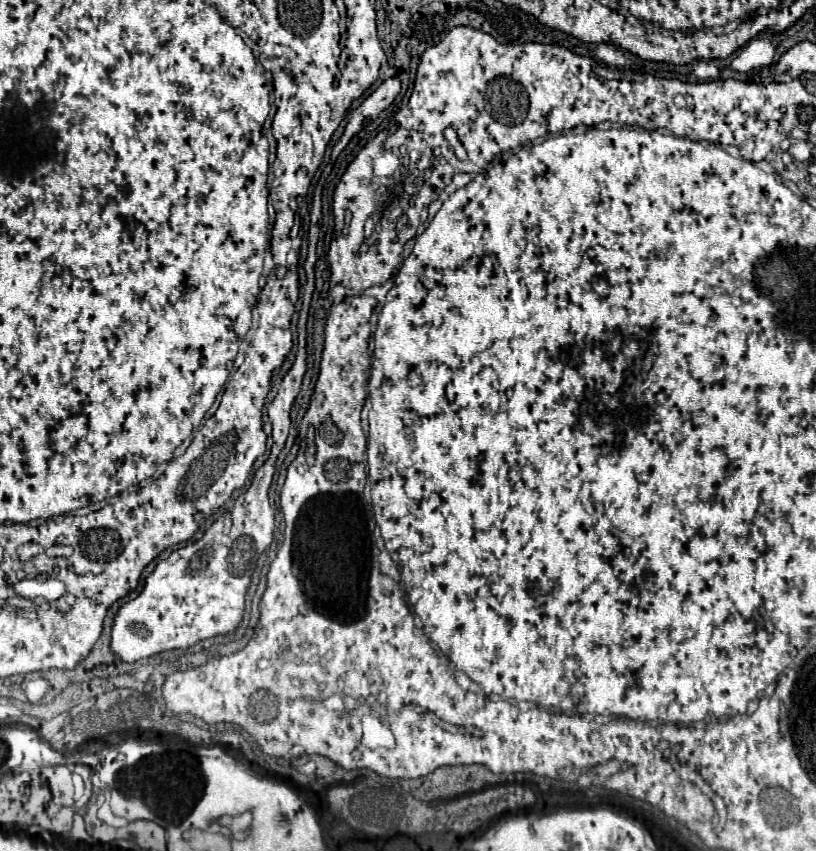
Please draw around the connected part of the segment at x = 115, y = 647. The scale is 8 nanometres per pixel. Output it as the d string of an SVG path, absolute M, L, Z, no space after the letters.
M396 77L386 79L370 97L366 97L360 107L356 107L350 117L348 125L342 133L342 137L332 147L329 163L324 167L320 179L313 191L312 208L310 211L310 229L307 258L304 263L306 271L306 284L302 290L302 309L299 312L297 323L298 332L298 353L294 359L292 369L282 379L280 391L272 405L268 407L268 417L272 421L274 433L274 447L270 451L270 457L266 463L254 473L250 489L244 493L244 499L236 499L232 511L226 518L219 517L210 529L206 529L204 537L188 543L182 549L176 549L168 559L162 559L156 569L146 577L144 587L140 595L128 603L124 603L112 623L112 639L110 647L112 653L124 661L134 663L138 659L146 659L150 655L170 651L170 649L188 649L196 645L198 641L204 641L208 637L234 633L236 627L242 621L244 615L244 603L246 603L246 591L250 587L252 571L256 567L258 553L262 553L272 543L272 531L274 531L274 511L268 501L268 489L274 475L274 463L280 453L280 449L286 443L288 429L290 429L290 409L292 403L300 391L302 377L307 370L306 352L306 324L308 312L315 291L315 263L317 260L317 242L319 222L322 217L322 191L327 177L331 173L334 163L342 153L342 149L348 145L348 141L374 117L378 117L400 93L400 81Z

